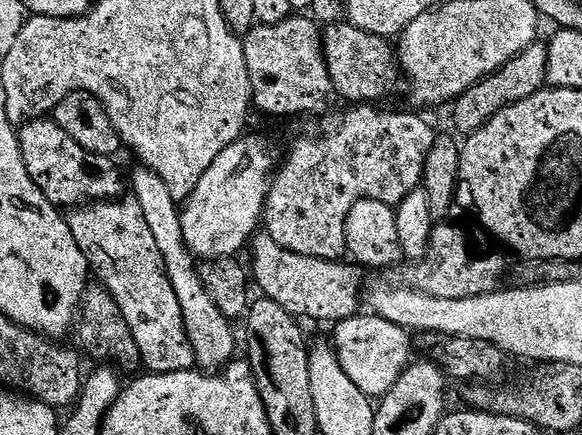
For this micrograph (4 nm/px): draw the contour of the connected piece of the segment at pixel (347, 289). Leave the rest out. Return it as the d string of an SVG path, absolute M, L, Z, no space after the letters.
M266 231L257 232L250 242L250 253L251 249L250 277L255 288L257 285L267 300L278 303L278 307L282 307L292 317L339 323L348 317L357 316L361 270L355 264L344 265L343 260L324 261L320 257L291 253L286 251L286 247L278 247L278 243L274 243Z

